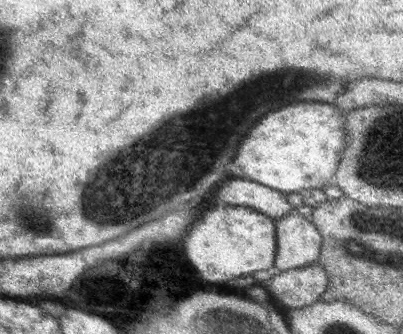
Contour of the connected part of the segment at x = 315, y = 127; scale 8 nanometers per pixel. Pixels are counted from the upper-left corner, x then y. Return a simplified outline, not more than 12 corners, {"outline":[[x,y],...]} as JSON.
{"outline":[[299,102],[241,143],[245,178],[286,195],[325,188],[344,113]]}

